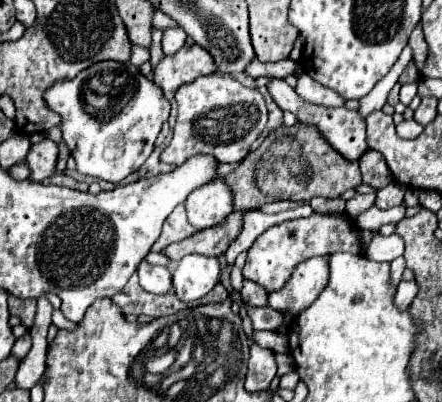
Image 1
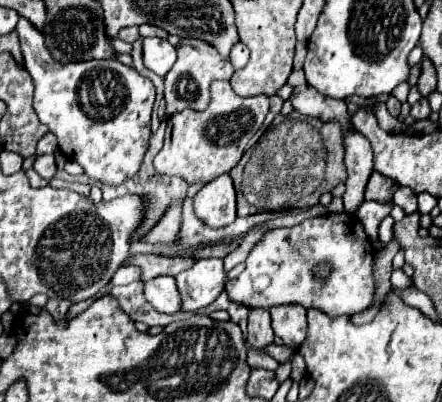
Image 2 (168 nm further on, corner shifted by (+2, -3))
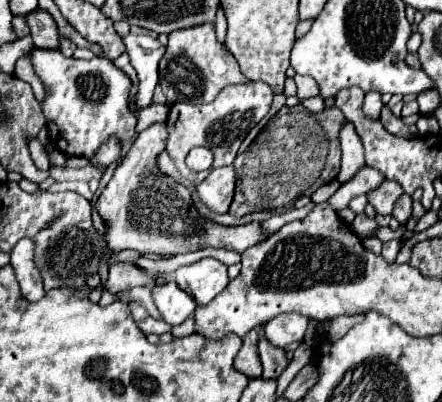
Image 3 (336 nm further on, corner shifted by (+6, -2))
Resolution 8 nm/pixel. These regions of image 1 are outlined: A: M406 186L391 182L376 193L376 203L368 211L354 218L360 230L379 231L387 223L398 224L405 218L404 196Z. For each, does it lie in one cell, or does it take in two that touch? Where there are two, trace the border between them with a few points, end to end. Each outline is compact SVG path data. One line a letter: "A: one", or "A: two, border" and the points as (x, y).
A: two, border (402, 204), (384, 209), (374, 206)

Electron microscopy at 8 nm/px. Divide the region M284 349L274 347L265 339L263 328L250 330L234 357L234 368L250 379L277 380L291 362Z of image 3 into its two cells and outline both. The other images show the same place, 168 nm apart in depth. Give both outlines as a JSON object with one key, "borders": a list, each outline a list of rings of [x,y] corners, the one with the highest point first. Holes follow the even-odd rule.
{"borders":[[[[257,328],[259,331],[258,350],[262,362],[263,373],[261,378],[277,380],[281,373],[289,366],[291,362],[286,356],[284,349],[274,347],[265,339],[263,328]]],[[[250,330],[242,340],[241,349],[234,357],[234,368],[250,379],[261,378],[263,373],[262,362],[258,350],[259,331]]]]}

